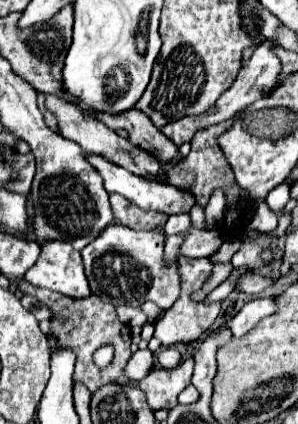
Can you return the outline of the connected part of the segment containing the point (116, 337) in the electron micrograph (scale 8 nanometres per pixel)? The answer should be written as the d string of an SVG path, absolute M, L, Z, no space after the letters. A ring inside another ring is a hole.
M20 280L18 290L48 304L60 316L60 320L52 322L52 334L56 340L60 340L60 344L64 344L66 348L72 348L78 356L76 370L74 370L74 382L82 382L92 394L96 392L96 388L100 388L100 376L102 376L102 386L112 380L128 382L124 376L124 368L132 356L130 328L118 320L116 308L112 304L104 304L98 296L90 296L88 300L68 300L68 296L60 296L58 292L48 292L44 288L32 288L32 284L26 284L26 280ZM106 344L114 346L114 358L106 368L98 368L92 360L92 354Z

